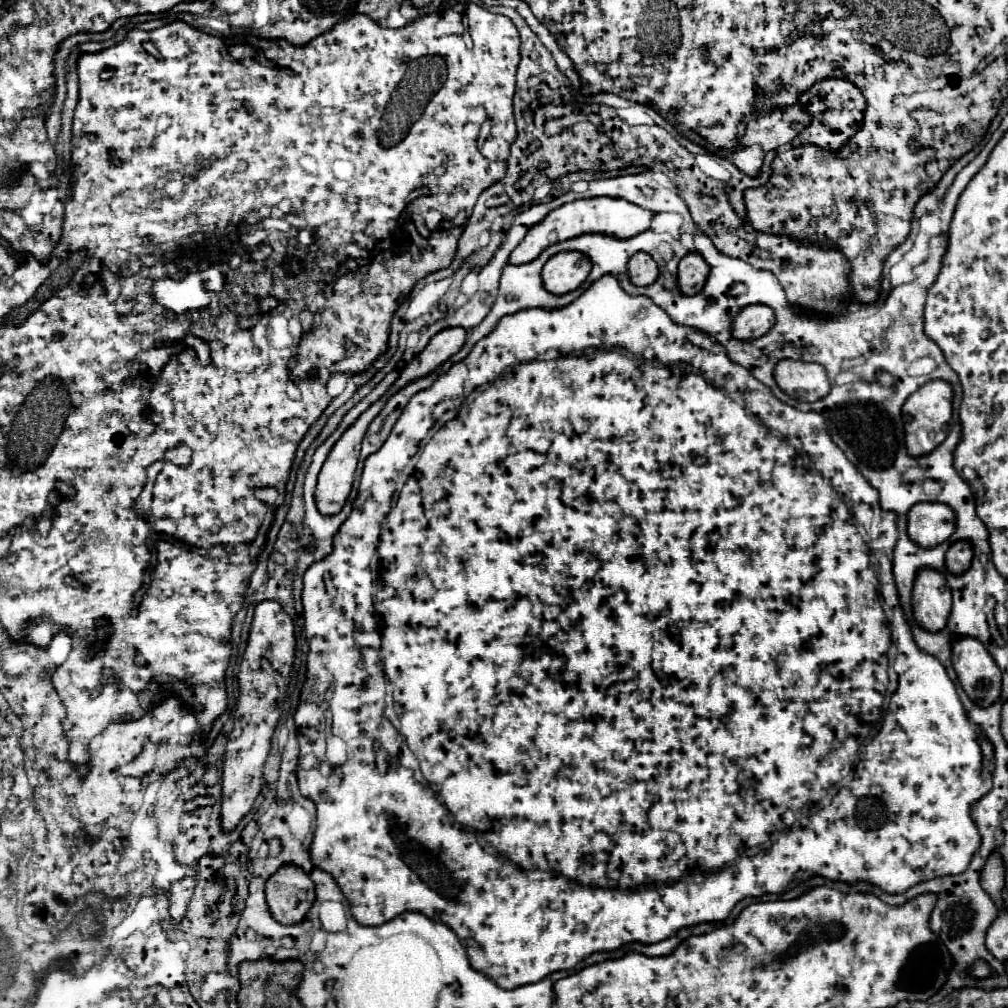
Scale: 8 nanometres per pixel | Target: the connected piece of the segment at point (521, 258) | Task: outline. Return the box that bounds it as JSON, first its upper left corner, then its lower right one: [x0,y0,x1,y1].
[509,197,653,265]

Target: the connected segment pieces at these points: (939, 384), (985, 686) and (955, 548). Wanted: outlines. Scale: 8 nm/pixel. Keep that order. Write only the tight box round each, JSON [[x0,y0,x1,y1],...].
[[903,381,953,457],[953,637,1001,707],[945,541,973,575]]

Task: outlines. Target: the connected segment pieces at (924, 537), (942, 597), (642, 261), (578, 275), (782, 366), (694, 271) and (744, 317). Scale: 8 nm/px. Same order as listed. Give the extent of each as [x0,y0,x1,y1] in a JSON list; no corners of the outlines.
[[907,503,955,549],[913,569,951,631],[627,251,659,287],[543,251,591,295],[775,359,831,401],[677,253,709,295],[731,305,773,341]]

